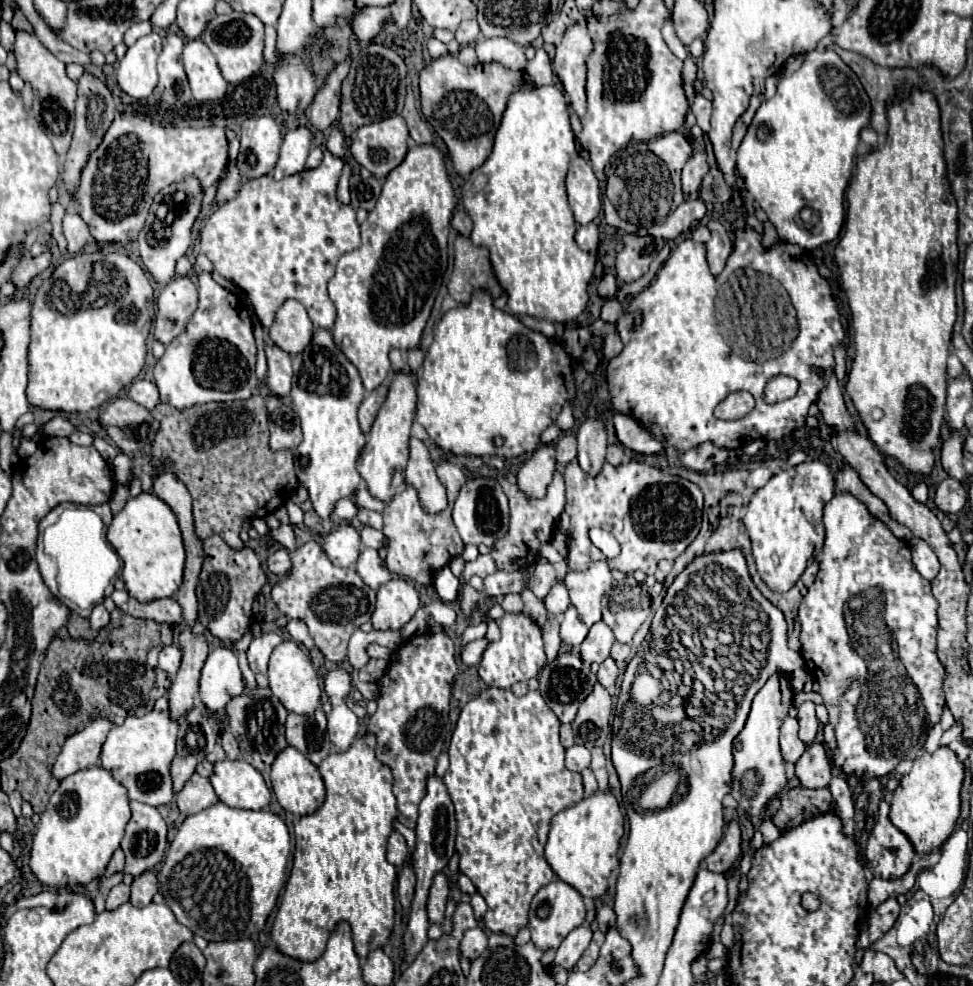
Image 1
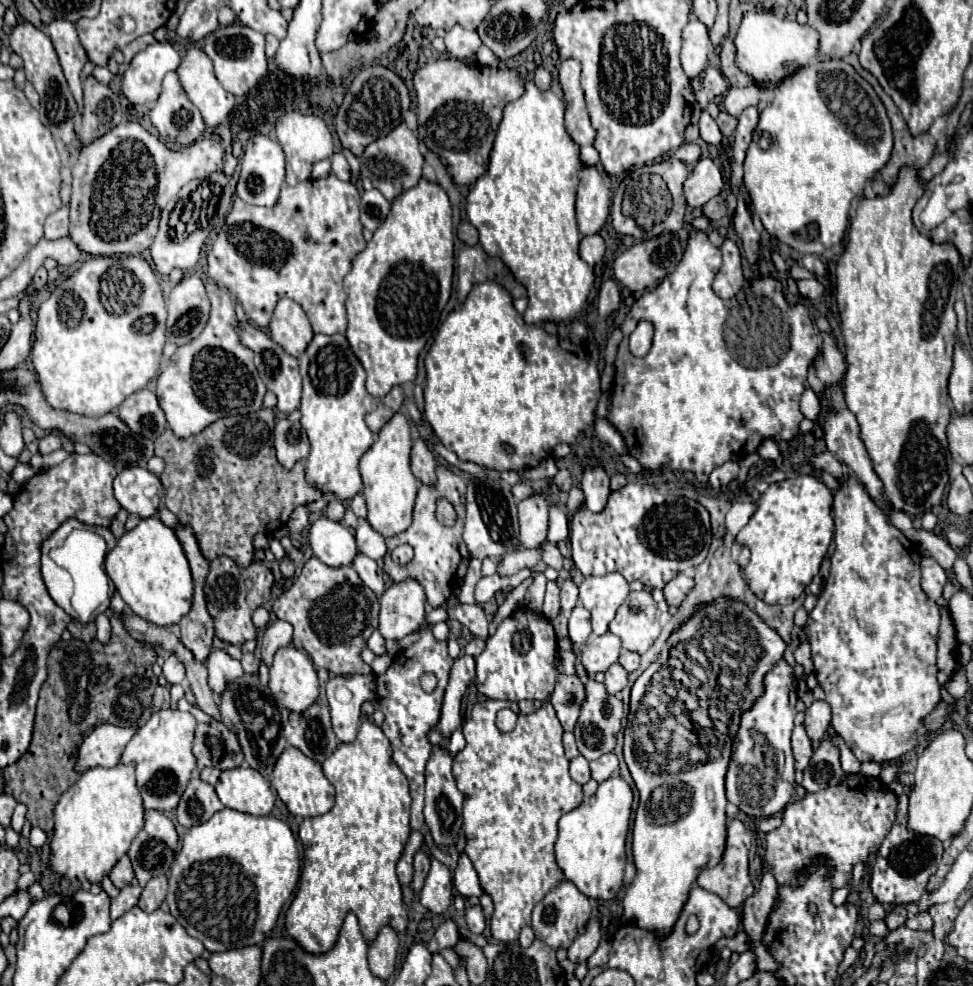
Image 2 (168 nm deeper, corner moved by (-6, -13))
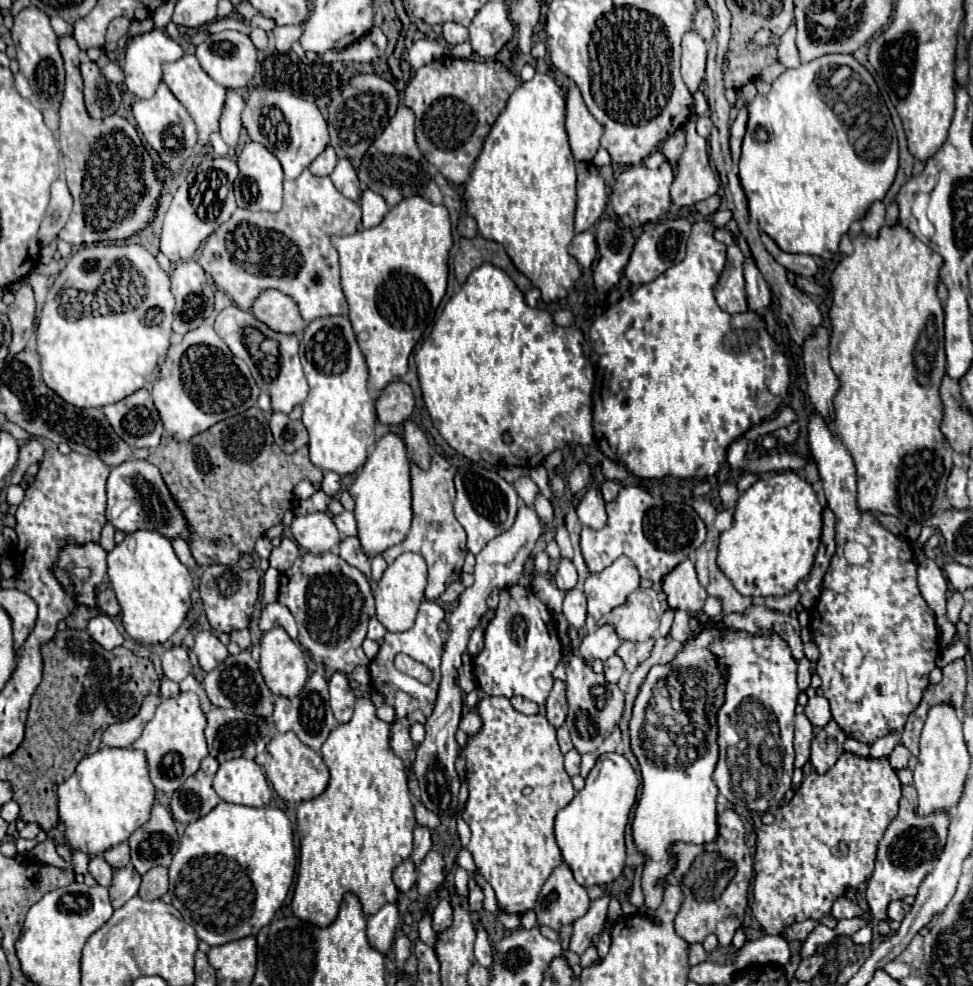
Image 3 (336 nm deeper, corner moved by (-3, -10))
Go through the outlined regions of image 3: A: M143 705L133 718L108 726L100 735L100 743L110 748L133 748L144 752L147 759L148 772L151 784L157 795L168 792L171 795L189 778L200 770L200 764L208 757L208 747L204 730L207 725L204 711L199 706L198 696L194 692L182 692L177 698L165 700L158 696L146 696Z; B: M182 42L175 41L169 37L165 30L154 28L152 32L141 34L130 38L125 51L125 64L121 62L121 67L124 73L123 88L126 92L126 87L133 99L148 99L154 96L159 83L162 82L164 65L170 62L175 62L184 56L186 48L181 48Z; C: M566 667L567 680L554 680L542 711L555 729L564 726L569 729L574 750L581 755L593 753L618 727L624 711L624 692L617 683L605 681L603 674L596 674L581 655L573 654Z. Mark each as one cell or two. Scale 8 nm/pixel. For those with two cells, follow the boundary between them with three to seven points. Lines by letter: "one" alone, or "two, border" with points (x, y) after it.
A: two, border (162, 700), (156, 706), (151, 719), (130, 747)
B: one
C: two, border (565, 681), (565, 699), (568, 705), (563, 723), (565, 725)

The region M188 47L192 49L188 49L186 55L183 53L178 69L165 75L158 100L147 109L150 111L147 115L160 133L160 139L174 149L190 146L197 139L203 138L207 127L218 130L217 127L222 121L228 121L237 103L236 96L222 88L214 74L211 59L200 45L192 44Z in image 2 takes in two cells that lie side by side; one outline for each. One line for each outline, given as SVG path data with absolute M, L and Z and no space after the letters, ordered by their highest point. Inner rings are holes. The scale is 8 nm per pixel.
M192 44L188 47L192 47L192 49L188 49L186 55L185 52L183 53L181 63L178 69L175 70L178 80L182 89L184 89L184 94L187 95L188 99L192 101L192 104L200 111L205 125L208 128L211 127L218 130L218 125L222 121L226 123L229 115L234 112L237 103L236 96L222 88L222 84L219 83L216 74L214 74L214 66L211 59L200 48L200 45Z
M176 71L165 75L158 100L154 102L153 106L148 107L147 111L150 111L147 112L147 115L152 125L160 133L160 139L174 149L192 145L197 139L203 138L204 131L207 128L200 111L184 94L184 89L180 85Z

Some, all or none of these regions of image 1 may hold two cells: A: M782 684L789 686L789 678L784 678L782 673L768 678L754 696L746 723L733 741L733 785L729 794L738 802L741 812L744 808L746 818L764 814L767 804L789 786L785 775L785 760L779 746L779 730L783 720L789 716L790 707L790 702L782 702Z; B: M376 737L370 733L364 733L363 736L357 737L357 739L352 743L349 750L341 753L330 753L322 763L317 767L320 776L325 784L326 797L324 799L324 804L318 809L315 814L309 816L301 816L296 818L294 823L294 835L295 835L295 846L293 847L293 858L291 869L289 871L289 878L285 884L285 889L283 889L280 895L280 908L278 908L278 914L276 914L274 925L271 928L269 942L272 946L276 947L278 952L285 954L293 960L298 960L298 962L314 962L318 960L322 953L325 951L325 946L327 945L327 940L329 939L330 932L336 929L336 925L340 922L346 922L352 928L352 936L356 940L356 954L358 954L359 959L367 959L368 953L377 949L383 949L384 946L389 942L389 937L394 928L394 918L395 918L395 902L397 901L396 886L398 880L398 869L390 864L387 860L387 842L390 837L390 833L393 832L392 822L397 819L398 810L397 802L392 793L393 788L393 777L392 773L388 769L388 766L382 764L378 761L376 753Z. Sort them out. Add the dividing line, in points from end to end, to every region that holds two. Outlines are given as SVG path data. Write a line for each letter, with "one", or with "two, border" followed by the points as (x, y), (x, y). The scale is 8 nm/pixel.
A: one
B: one

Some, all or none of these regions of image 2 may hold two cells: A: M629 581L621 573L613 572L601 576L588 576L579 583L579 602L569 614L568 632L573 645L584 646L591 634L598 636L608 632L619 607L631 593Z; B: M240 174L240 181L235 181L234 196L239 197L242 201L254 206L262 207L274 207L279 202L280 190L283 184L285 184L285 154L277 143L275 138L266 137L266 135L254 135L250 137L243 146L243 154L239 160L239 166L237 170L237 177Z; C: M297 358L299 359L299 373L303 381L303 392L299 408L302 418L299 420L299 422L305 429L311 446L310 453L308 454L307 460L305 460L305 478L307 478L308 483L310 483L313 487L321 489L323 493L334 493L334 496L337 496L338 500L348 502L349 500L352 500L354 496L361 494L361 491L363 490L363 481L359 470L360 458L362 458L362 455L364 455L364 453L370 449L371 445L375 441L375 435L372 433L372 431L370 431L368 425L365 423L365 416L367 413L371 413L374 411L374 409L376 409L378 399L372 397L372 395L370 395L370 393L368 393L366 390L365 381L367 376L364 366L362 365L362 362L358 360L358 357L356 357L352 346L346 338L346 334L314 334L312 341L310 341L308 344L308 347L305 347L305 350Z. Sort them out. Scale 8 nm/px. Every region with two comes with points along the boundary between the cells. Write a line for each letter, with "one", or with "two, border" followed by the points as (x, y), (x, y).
A: two, border (579, 601), (590, 613), (590, 627), (593, 633)
B: one
C: one

